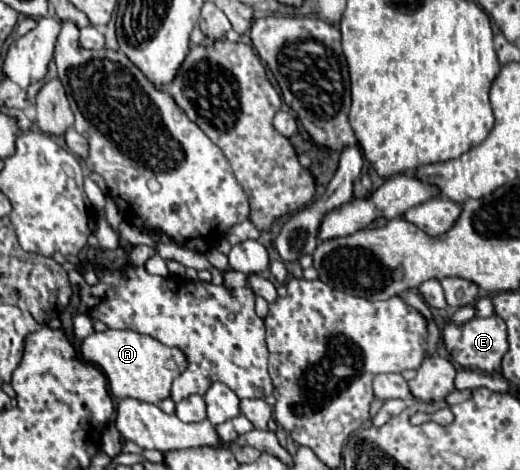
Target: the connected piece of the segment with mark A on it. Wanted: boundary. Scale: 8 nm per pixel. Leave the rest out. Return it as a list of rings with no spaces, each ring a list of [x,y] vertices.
[[[107,329],[103,333],[91,333],[81,343],[81,355],[85,361],[97,365],[109,379],[113,397],[133,397],[147,403],[159,403],[171,395],[171,383],[187,369],[187,357],[177,347],[167,347],[149,335],[137,331]]]

